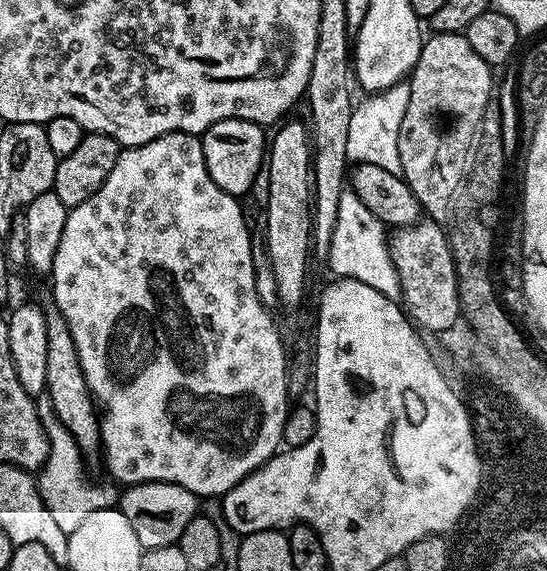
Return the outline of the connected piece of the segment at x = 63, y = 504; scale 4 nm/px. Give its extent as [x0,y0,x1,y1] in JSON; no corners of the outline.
[35,391,118,535]

